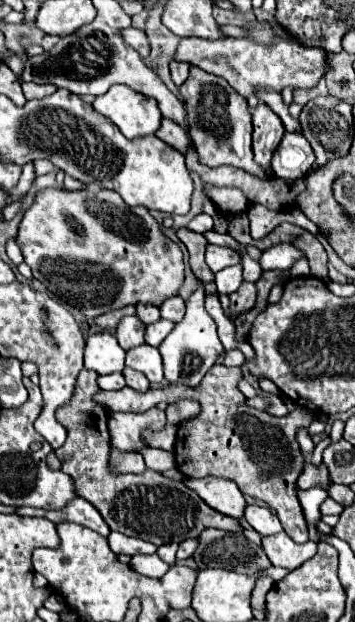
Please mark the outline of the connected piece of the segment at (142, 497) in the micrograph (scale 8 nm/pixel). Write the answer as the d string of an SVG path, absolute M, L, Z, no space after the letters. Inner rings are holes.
M82 370L76 382L76 390L74 396L70 400L68 406L62 406L58 410L58 422L66 428L68 438L64 442L62 448L56 450L58 460L62 462L62 472L70 474L76 482L76 492L78 496L86 498L106 520L106 524L110 526L110 530L122 532L126 536L136 536L142 540L148 540L156 546L168 544L168 542L184 542L186 538L196 538L200 536L206 528L222 528L228 532L242 532L242 524L236 518L226 518L224 514L218 514L216 510L210 510L210 506L206 506L206 502L202 498L198 498L198 494L194 494L190 488L184 486L184 482L178 480L170 480L164 474L158 474L154 470L142 472L142 474L118 474L114 470L110 470L108 458L110 458L110 446L108 446L108 410L94 402L94 394L98 394L98 372L94 370Z

